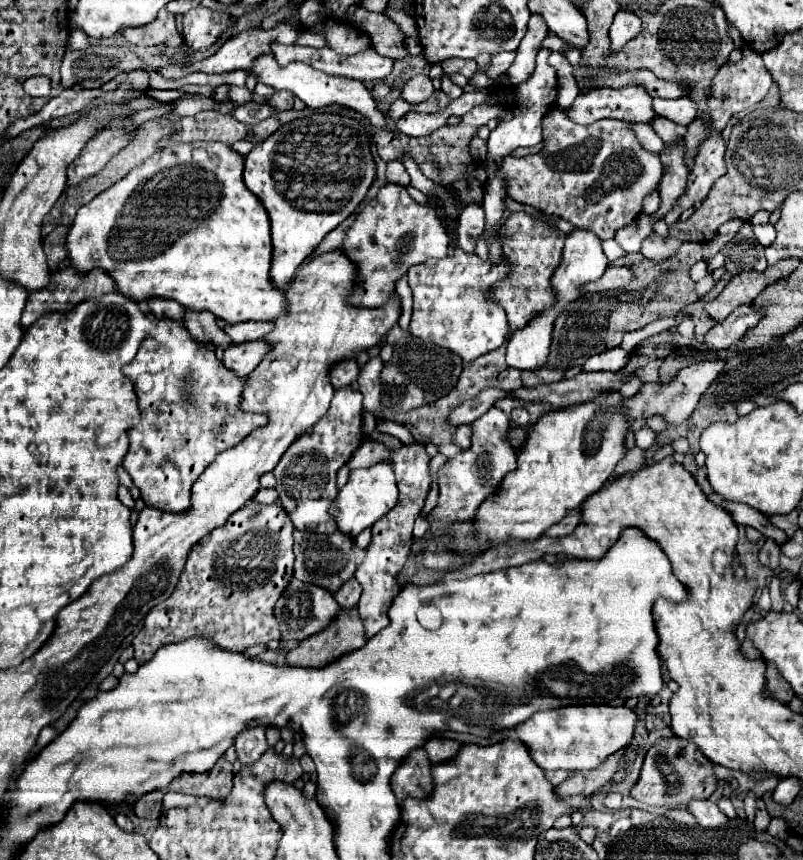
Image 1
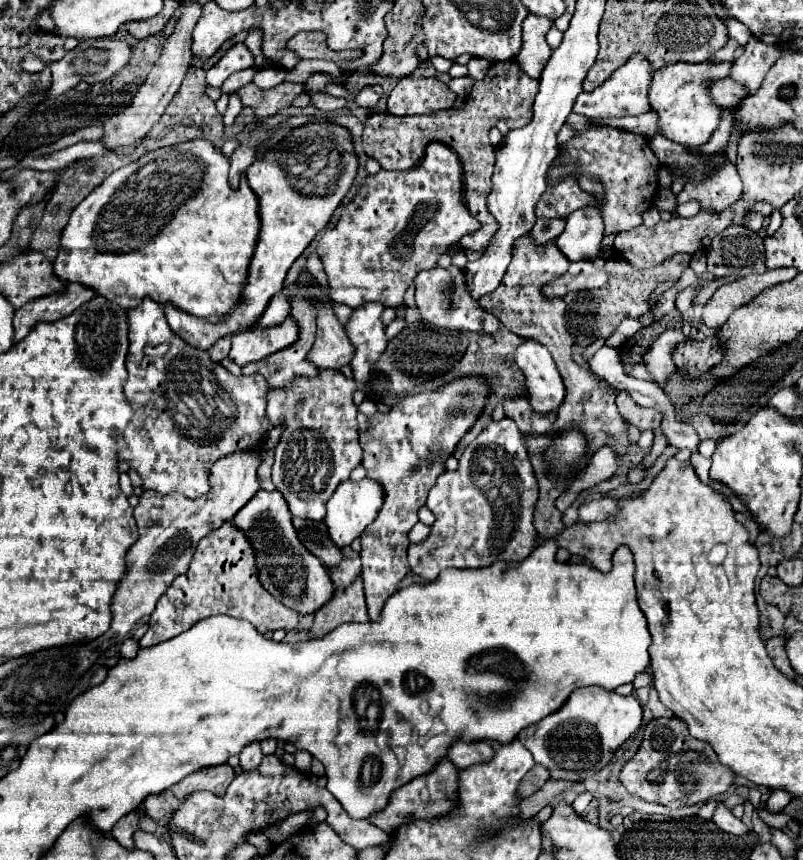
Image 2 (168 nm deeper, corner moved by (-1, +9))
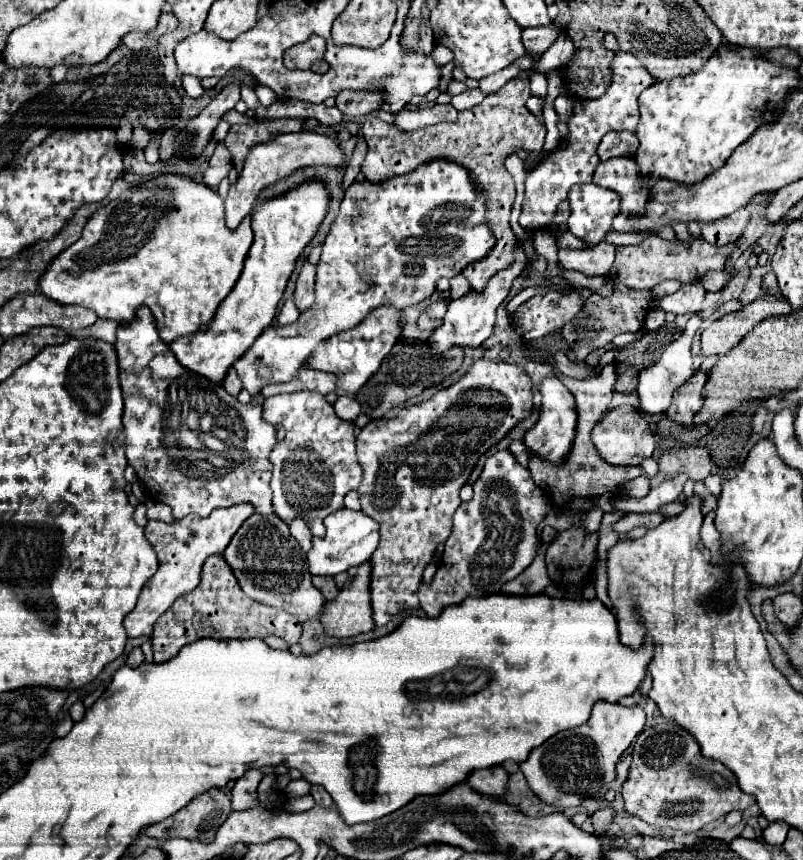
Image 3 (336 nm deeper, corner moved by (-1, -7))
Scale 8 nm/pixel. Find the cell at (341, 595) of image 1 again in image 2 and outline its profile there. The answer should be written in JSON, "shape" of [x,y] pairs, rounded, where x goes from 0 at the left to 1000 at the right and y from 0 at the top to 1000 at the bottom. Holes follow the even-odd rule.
{"shape":[[[427,649],[417,660],[410,660],[410,670],[417,681],[432,681],[437,674],[442,674],[450,665],[450,651],[442,649]]]}

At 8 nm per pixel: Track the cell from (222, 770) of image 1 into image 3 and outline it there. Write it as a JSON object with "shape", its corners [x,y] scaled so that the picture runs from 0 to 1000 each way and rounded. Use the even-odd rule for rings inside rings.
{"shape":[[[263,916],[260,921],[248,923],[230,940],[181,963],[181,970],[198,977],[210,974],[240,974],[240,977],[263,977],[273,958],[283,953],[288,944],[288,928],[275,916]]]}

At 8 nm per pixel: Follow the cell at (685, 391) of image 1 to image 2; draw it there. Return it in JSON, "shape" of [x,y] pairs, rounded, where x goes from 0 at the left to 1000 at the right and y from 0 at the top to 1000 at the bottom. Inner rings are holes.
{"shape":[[[783,456],[768,458],[768,474],[773,486],[796,500],[816,500],[823,493],[823,481],[813,474],[793,472],[791,465],[783,460]]]}

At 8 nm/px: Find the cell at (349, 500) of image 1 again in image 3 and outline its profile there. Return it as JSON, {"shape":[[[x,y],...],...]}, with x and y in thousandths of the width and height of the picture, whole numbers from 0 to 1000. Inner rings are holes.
{"shape":[[[425,591],[405,602],[405,614],[407,621],[402,626],[390,626],[390,637],[382,644],[385,663],[390,667],[417,670],[422,665],[435,663],[437,658],[452,656],[472,633],[472,609],[452,593]]]}

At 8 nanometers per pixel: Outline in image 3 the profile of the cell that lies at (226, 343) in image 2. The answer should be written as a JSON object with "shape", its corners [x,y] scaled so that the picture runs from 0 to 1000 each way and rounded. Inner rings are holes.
{"shape":[[[285,428],[285,433],[280,435],[280,440],[278,440],[278,447],[275,447],[288,460],[295,460],[298,458],[298,453],[303,451],[300,449],[300,444],[295,442],[295,433],[290,430],[290,428]]]}

